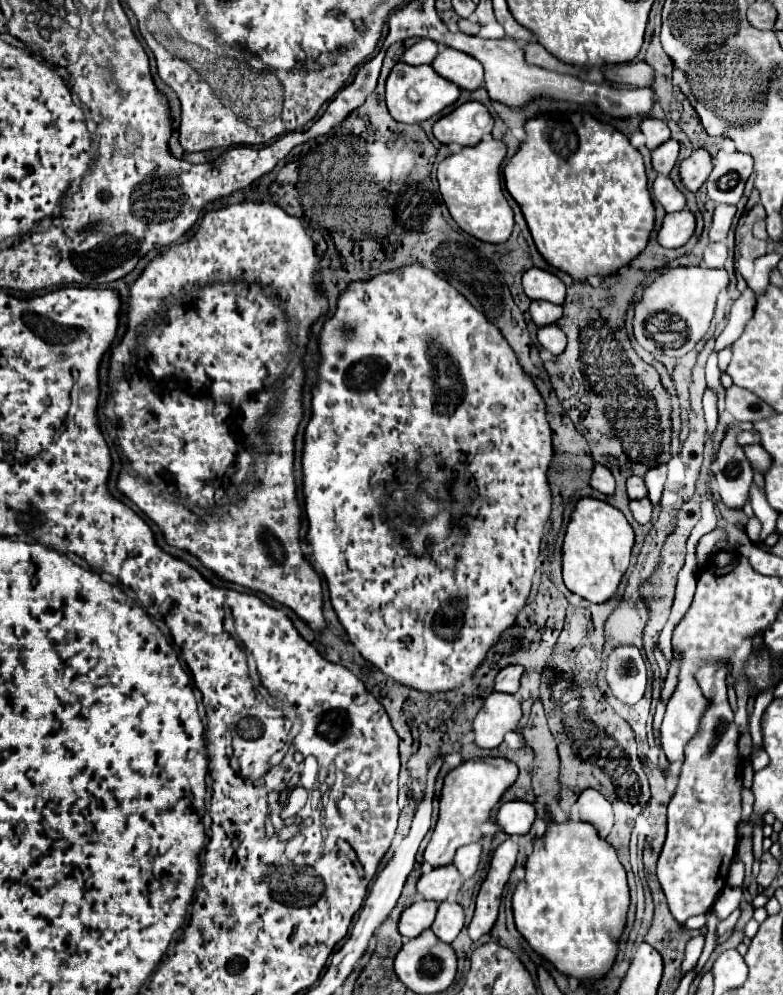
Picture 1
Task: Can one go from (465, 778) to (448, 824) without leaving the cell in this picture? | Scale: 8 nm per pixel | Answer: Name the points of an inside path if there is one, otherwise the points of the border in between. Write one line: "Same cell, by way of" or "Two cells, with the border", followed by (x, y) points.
Same cell, by way of (456, 800)

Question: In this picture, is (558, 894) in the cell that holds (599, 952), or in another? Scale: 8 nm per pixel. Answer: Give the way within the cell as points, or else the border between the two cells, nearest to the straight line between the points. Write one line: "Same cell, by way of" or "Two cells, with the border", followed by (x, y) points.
Same cell, by way of (586, 947), (584, 930)

